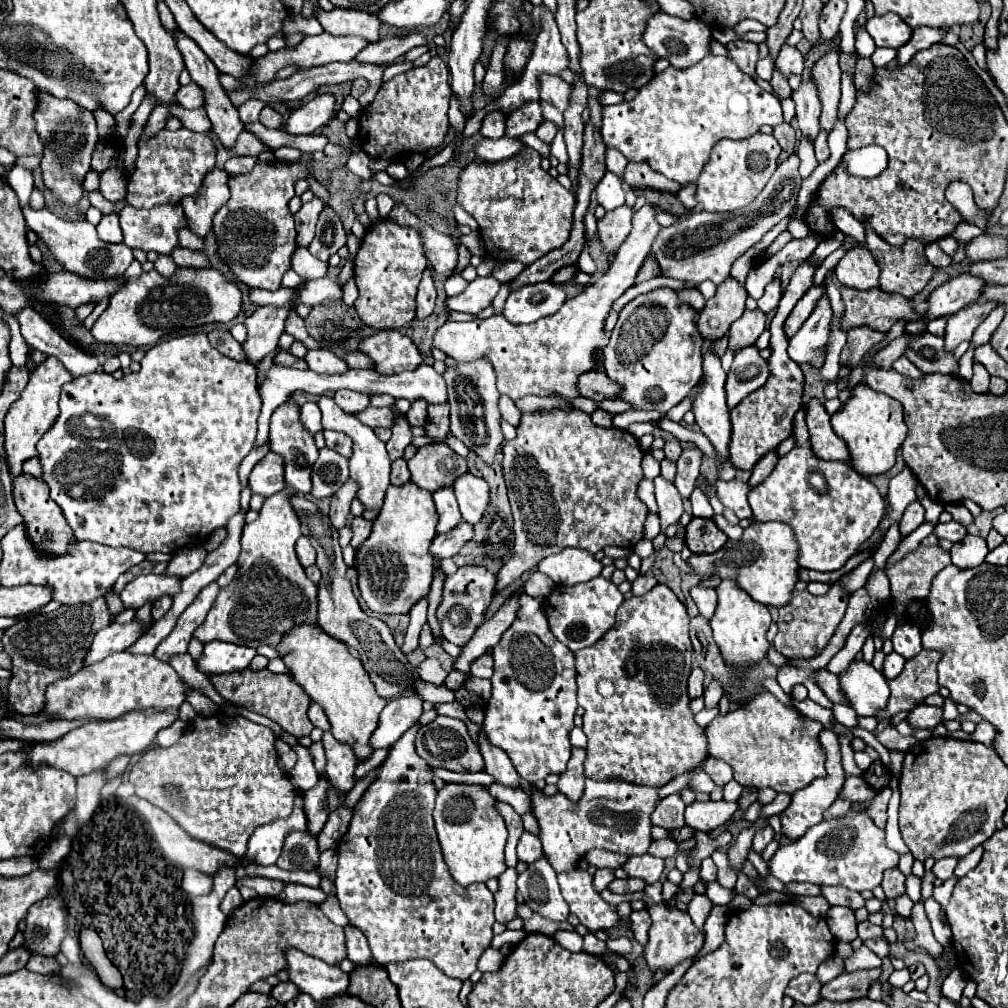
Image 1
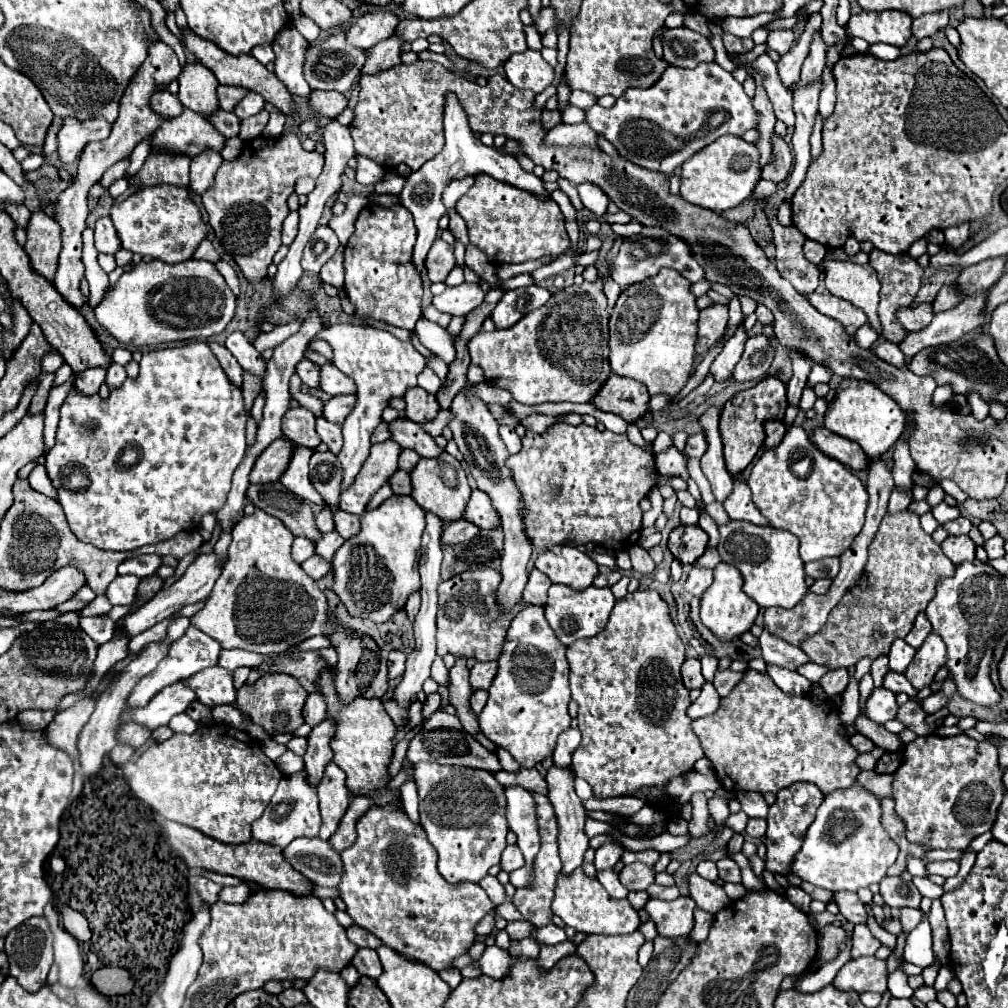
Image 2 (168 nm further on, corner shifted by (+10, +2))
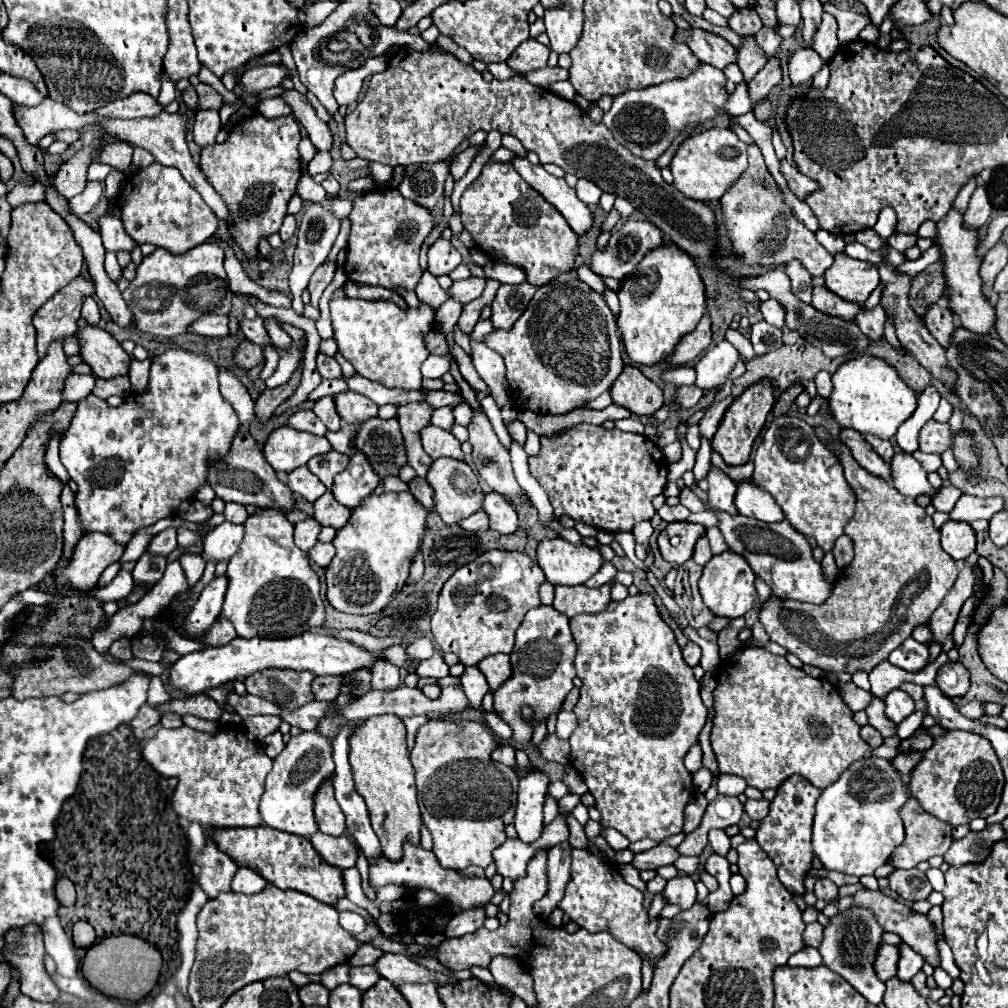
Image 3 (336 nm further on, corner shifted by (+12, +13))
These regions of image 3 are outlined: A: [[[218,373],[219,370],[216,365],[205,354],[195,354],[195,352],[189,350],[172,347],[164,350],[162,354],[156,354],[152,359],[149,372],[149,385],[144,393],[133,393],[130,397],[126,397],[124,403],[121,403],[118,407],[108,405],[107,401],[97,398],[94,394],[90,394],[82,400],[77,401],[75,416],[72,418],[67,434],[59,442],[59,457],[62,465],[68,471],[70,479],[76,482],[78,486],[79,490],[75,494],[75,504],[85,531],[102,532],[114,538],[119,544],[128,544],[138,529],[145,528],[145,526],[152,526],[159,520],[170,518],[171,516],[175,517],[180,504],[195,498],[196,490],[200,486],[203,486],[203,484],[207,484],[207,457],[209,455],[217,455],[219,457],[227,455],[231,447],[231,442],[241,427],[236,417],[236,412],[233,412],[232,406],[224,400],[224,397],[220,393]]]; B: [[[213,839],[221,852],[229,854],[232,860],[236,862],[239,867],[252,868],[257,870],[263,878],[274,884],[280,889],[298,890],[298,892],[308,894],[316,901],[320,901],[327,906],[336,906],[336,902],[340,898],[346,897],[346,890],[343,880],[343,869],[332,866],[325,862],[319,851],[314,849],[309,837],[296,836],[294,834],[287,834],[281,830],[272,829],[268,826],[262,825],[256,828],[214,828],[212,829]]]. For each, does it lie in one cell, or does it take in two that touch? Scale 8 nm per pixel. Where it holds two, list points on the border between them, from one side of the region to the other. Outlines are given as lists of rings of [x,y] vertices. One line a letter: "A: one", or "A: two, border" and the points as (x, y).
A: one
B: one

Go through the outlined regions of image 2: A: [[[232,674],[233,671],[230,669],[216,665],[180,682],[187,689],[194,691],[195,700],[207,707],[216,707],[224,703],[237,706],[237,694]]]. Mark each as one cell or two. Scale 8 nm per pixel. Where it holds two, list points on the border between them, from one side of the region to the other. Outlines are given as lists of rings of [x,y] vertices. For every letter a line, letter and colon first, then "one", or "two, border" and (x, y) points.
A: one

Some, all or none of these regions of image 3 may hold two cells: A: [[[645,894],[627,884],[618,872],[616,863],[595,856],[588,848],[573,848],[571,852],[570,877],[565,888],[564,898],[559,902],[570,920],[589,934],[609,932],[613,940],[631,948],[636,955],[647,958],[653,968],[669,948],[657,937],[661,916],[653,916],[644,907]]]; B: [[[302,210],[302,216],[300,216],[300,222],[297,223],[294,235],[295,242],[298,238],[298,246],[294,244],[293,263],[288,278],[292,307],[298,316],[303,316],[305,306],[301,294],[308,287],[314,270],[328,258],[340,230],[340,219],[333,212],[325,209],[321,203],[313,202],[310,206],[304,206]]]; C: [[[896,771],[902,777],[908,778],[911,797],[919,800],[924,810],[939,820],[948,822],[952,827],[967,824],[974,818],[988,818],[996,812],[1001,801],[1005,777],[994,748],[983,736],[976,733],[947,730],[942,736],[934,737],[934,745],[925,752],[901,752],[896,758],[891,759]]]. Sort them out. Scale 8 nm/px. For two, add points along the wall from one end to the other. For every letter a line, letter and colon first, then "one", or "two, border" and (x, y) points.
A: one
B: one
C: two, border (923, 753), (922, 758), (908, 778)

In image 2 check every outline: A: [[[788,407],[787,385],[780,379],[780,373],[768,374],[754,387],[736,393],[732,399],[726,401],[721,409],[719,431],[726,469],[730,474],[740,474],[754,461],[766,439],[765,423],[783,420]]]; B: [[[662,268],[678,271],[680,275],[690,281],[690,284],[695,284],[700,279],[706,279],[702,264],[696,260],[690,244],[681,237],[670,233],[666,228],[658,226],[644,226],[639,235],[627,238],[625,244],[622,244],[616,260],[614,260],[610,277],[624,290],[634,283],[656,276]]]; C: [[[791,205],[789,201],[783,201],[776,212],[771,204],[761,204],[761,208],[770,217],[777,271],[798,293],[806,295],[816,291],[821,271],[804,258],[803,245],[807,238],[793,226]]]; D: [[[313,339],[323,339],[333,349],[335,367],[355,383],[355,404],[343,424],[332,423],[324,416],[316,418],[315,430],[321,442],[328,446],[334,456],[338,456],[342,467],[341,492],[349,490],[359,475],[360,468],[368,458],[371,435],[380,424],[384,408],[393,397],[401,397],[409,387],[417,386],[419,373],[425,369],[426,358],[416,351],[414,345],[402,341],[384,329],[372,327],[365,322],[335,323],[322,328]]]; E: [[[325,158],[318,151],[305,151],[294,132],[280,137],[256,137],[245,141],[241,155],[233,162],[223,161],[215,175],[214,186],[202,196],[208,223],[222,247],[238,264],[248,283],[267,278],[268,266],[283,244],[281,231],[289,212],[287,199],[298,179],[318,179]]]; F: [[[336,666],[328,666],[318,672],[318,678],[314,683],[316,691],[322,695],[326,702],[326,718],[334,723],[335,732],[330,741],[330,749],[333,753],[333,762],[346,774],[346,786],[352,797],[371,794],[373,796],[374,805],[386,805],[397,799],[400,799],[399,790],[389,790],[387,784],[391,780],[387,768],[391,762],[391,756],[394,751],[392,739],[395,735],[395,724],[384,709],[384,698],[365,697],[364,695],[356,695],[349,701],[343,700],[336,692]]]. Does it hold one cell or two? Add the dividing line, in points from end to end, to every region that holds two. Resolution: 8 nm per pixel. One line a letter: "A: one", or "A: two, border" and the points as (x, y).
A: one
B: one
C: two, border (775, 212), (773, 216), (779, 223), (787, 226), (792, 225)
D: two, border (341, 424), (342, 445), (339, 453), (336, 455)
E: one
F: one

